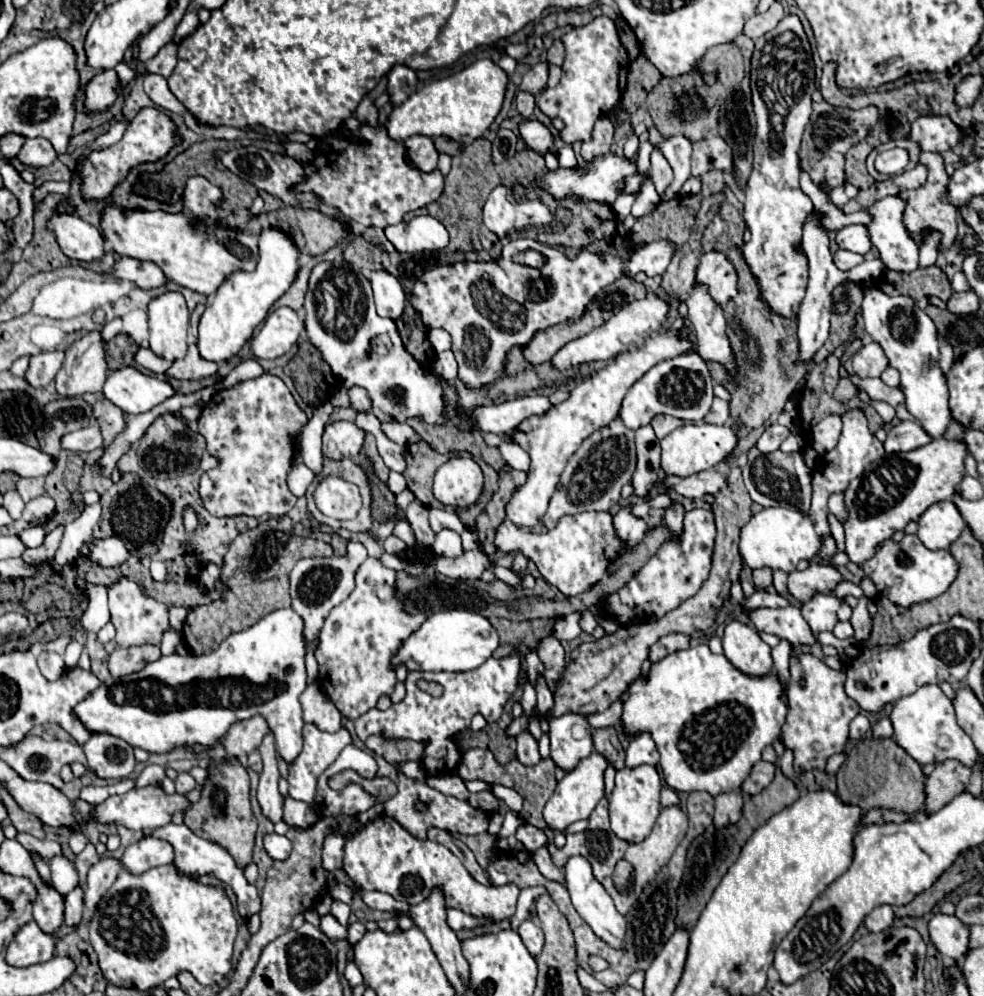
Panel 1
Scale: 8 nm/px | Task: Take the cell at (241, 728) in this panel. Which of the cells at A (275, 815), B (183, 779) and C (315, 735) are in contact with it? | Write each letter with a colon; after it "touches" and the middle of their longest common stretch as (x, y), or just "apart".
A: touches (262, 740)
B: apart
C: apart

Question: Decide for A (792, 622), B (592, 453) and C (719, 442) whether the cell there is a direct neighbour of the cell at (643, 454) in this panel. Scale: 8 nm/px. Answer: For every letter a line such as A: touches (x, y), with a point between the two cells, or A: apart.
A: apart
B: touches (635, 455)
C: touches (660, 456)

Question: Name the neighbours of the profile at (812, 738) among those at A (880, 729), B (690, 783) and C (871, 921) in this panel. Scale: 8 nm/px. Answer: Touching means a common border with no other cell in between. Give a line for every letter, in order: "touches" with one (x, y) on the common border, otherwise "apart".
A: apart
B: touches (784, 720)
C: apart

